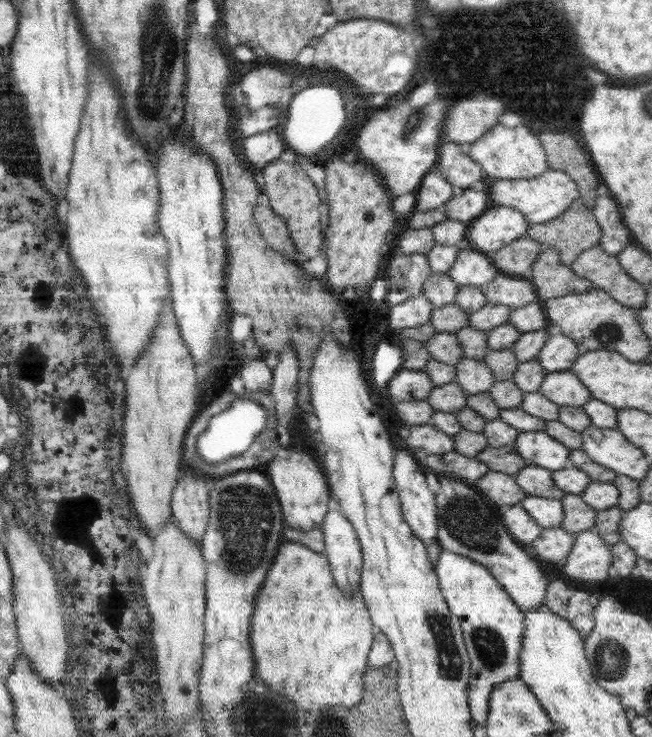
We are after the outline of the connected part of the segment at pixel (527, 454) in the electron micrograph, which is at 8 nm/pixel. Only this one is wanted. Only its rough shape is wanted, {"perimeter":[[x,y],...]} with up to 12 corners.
{"perimeter":[[520,432],[516,453],[552,471],[569,466],[570,449],[546,432]]}

